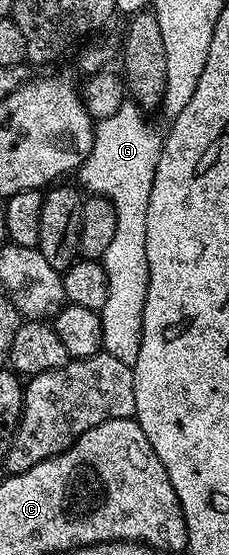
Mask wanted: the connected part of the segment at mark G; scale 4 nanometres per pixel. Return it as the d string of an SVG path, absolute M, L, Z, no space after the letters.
M125 103L106 119L96 121L94 125L94 143L90 147L90 155L80 165L79 184L89 194L107 197L114 207L116 226L114 239L110 247L106 247L102 264L106 271L108 290L106 291L106 307L98 310L102 323L103 352L114 355L114 359L122 359L122 363L133 366L138 359L138 351L142 343L142 307L146 307L146 291L148 290L148 264L146 263L146 207L150 203L150 187L154 187L154 171L158 167L162 133L159 133L147 121L145 110L135 103Z

